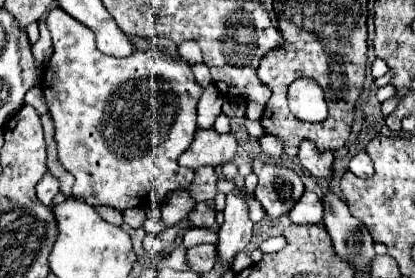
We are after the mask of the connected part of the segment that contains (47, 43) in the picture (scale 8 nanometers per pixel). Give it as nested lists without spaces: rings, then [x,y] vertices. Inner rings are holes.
[[[44,18],[40,20],[38,26],[40,26],[40,40],[32,46],[32,50],[34,50],[36,60],[38,60],[40,64],[46,64],[46,62],[50,60],[50,56],[52,56],[52,40],[50,40],[50,32],[48,32],[48,28],[46,28]]]

